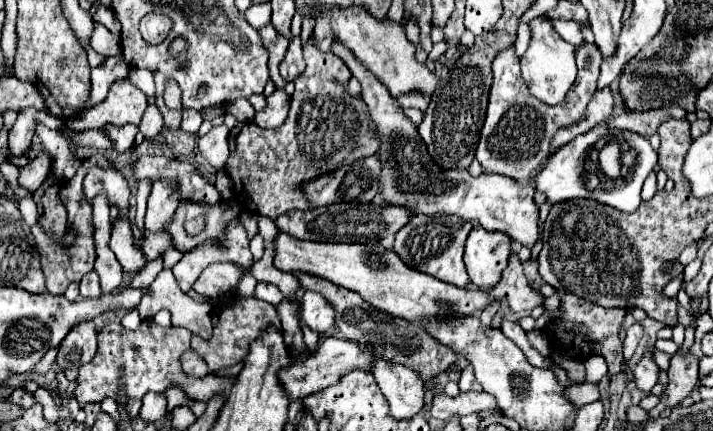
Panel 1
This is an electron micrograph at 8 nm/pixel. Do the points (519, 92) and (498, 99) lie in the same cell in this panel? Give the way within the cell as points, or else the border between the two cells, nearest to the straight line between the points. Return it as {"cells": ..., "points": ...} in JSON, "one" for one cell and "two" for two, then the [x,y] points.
{"cells":"one","points":[[508,94]]}

